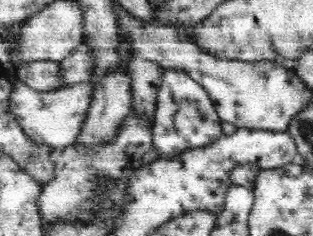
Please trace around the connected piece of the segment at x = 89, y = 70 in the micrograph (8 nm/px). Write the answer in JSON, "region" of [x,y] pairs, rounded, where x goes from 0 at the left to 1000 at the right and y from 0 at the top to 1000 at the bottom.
{"region":[[[265,182],[249,208],[233,212],[220,242],[192,258],[188,284],[188,373],[227,369],[240,352],[281,352],[294,331],[300,284],[294,216]]]}

